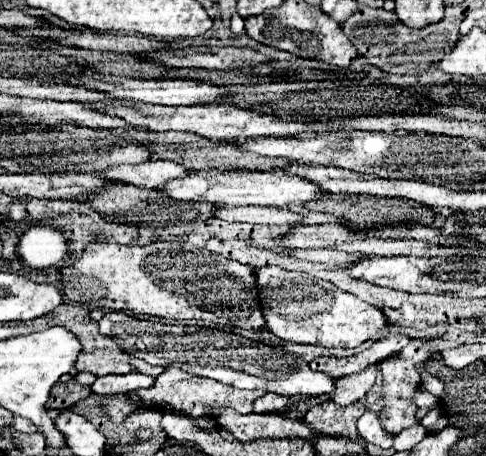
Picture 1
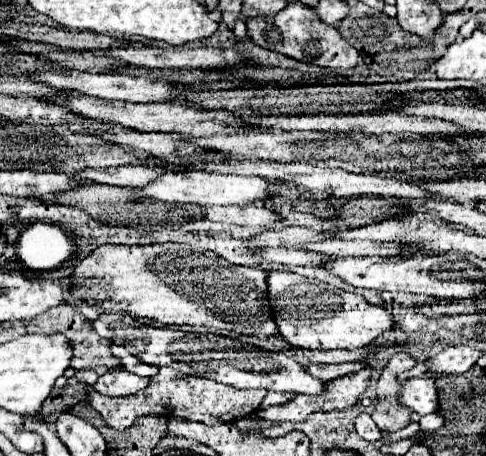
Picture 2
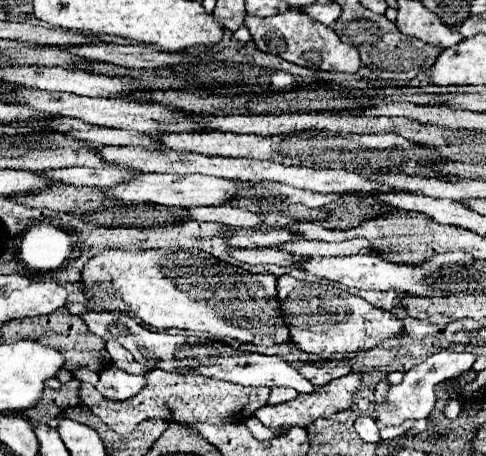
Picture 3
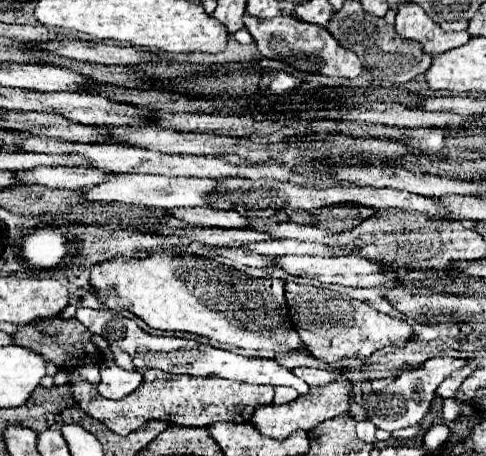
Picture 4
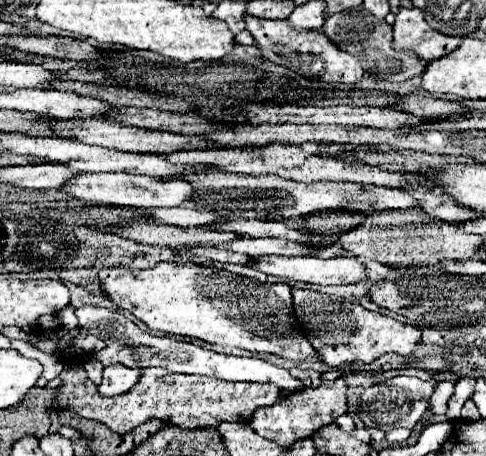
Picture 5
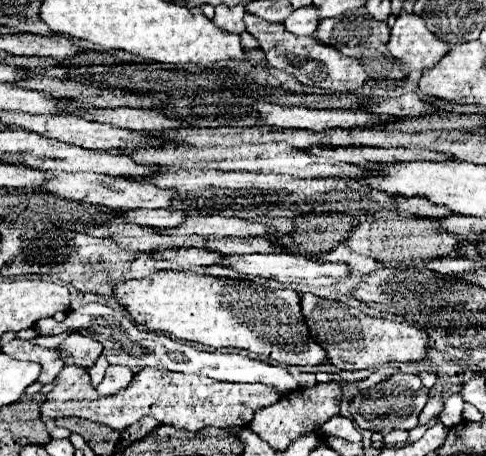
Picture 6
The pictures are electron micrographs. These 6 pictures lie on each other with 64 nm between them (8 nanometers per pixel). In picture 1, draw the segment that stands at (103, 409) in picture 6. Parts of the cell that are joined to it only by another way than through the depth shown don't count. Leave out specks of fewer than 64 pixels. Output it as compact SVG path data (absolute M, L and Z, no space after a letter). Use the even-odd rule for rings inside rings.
M166 368L164 374L160 374L154 382L152 388L148 390L136 390L128 396L116 396L116 398L104 398L104 410L108 416L112 416L114 422L124 422L124 416L136 408L162 408L162 406L172 406L174 410L180 410L182 414L188 416L210 416L212 412L216 414L218 408L230 406L240 414L250 414L252 412L252 402L256 398L260 398L262 392L260 390L240 390L228 384L222 384L218 380L212 378L200 378L200 376L192 376L180 368Z

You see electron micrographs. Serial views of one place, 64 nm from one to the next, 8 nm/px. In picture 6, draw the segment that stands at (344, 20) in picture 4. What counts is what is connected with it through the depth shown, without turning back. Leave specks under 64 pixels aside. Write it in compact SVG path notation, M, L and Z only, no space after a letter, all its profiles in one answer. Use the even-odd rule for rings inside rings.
M352 10L352 12L340 14L336 18L320 20L320 26L314 32L314 36L324 44L334 46L342 54L358 58L362 62L366 74L374 80L402 80L404 78L404 72L400 72L400 64L396 64L396 60L392 60L392 56L388 56L388 48L386 48L388 36L390 36L388 24L380 22L380 20L372 20L372 16L368 16L364 10Z

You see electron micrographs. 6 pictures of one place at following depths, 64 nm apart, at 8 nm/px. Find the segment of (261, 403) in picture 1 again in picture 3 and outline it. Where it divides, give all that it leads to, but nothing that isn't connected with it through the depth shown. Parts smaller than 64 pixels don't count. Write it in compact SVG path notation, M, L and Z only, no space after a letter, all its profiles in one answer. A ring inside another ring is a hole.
M272 388L272 392L270 392L270 398L268 398L268 404L282 404L282 402L288 402L288 400L292 400L292 398L296 398L296 390L292 390L292 388Z

